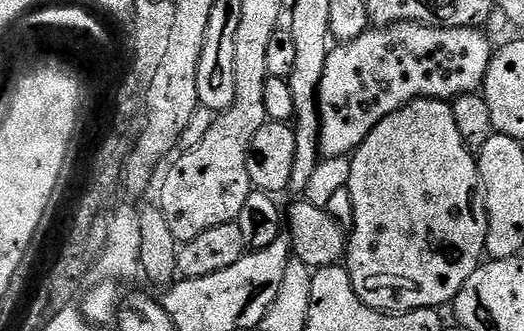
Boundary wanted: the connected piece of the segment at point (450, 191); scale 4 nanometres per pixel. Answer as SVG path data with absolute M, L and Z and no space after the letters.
M415 99L406 103L397 113L385 117L365 137L365 141L350 156L351 168L347 192L353 201L353 221L349 224L349 238L345 252L345 266L357 297L367 307L384 313L402 313L405 311L421 311L424 309L442 308L442 303L450 304L455 295L469 281L469 277L484 262L487 249L487 204L481 194L479 182L479 165L476 156L461 141L461 133L457 129L457 121L453 121L453 106L441 99Z

